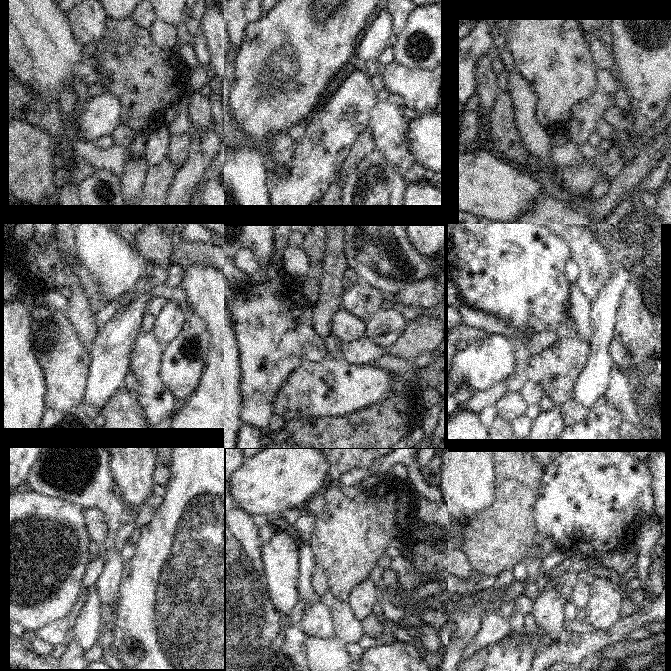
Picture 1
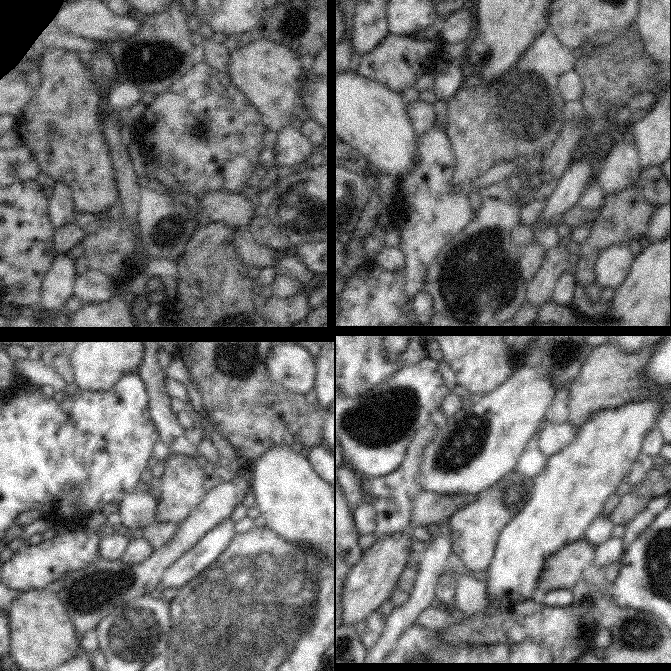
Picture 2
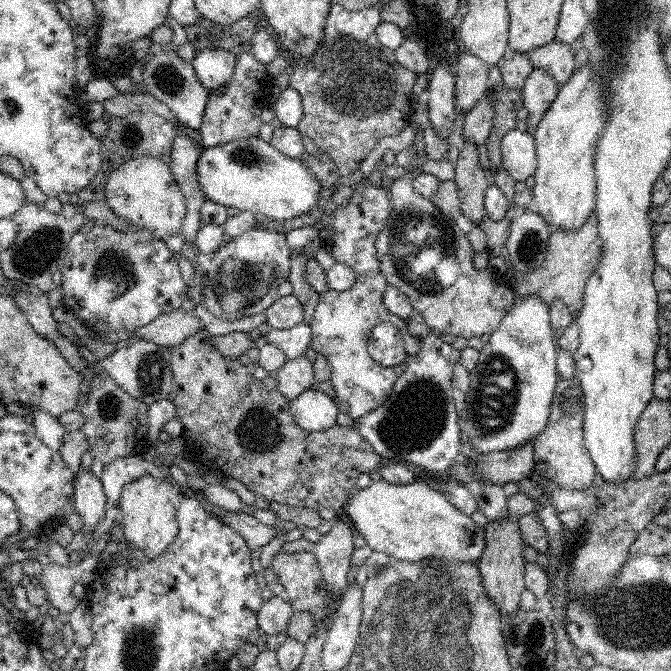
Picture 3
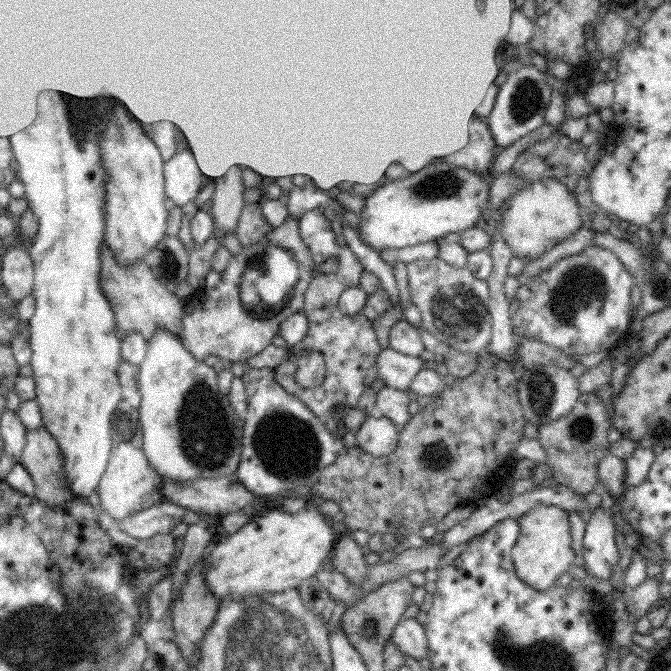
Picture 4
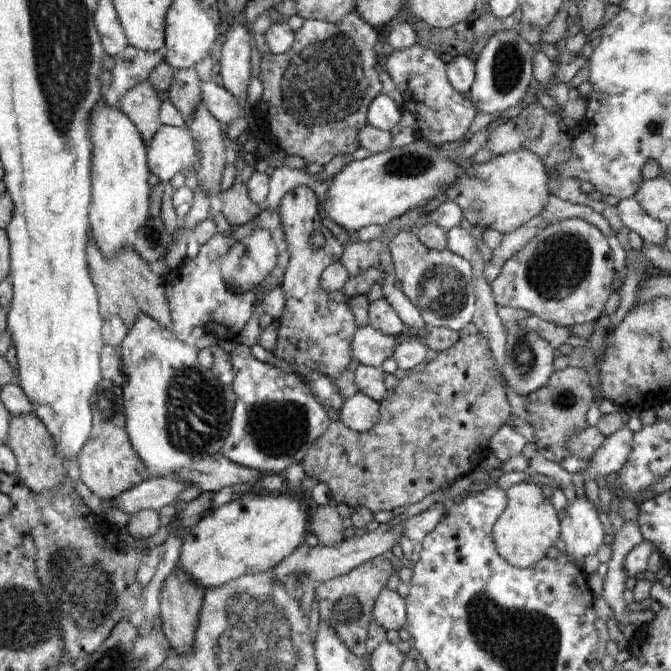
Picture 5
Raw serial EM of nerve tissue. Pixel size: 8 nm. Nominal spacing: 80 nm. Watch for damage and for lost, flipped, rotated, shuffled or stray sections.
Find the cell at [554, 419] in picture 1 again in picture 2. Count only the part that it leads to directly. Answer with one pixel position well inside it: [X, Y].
[58, 287]

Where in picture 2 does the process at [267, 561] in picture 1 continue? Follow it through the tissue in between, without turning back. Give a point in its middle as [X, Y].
[200, 559]

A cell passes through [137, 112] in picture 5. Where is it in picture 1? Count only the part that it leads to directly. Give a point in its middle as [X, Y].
[86, 21]

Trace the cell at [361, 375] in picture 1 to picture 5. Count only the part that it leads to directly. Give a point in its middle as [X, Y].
[358, 412]

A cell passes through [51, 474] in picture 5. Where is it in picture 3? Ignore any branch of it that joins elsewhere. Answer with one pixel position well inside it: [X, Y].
[658, 428]

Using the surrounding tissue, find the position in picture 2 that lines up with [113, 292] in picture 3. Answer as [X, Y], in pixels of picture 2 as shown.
[189, 139]

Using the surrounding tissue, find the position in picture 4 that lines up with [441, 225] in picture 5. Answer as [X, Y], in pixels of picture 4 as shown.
[462, 250]

